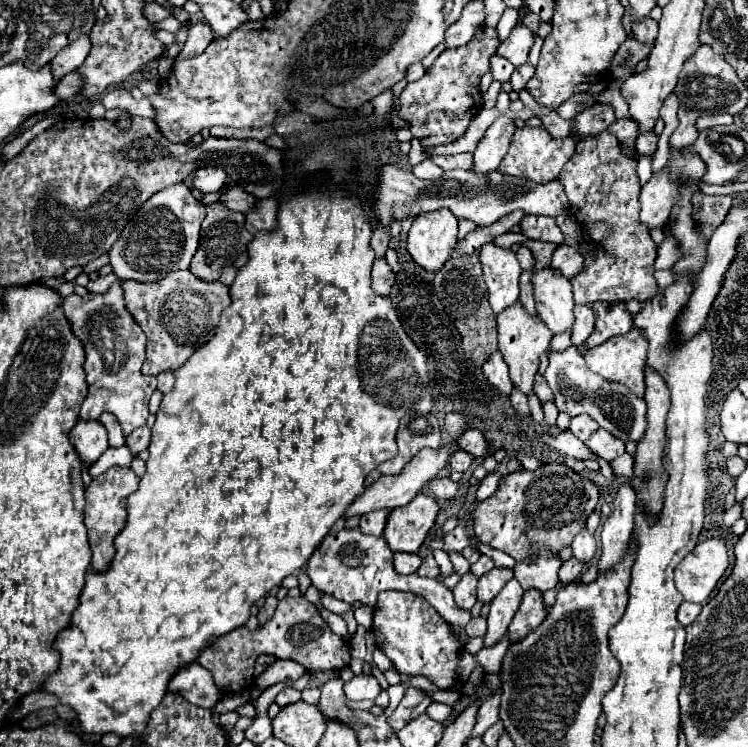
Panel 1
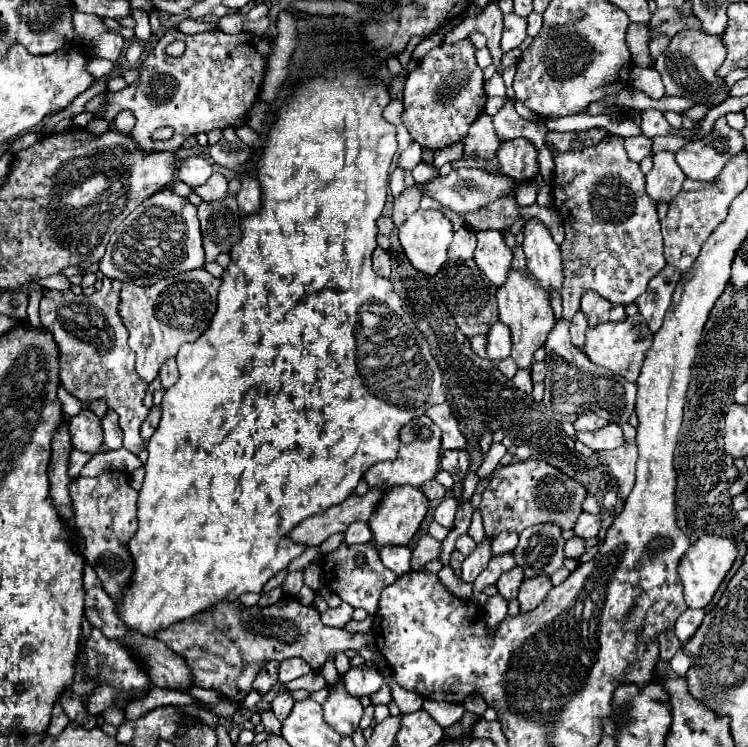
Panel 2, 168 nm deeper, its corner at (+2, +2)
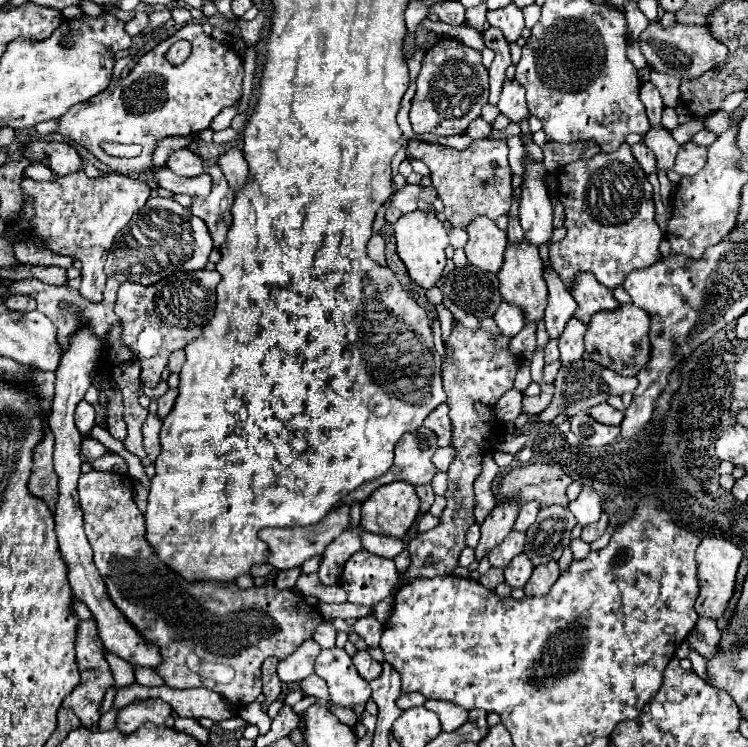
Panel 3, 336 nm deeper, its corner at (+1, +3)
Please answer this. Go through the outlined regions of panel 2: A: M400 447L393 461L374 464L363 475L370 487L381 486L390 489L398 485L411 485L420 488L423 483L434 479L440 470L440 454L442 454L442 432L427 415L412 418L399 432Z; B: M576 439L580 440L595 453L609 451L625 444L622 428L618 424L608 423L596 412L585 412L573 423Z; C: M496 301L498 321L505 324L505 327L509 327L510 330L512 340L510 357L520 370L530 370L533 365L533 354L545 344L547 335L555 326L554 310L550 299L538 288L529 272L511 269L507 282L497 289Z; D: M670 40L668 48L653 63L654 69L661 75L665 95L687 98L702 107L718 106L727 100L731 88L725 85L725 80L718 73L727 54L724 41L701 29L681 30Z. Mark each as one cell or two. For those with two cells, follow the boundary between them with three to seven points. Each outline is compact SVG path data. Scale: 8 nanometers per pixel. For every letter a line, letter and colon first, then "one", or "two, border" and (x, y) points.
A: one
B: two, border (608, 423), (597, 429), (577, 433)
C: one
D: one

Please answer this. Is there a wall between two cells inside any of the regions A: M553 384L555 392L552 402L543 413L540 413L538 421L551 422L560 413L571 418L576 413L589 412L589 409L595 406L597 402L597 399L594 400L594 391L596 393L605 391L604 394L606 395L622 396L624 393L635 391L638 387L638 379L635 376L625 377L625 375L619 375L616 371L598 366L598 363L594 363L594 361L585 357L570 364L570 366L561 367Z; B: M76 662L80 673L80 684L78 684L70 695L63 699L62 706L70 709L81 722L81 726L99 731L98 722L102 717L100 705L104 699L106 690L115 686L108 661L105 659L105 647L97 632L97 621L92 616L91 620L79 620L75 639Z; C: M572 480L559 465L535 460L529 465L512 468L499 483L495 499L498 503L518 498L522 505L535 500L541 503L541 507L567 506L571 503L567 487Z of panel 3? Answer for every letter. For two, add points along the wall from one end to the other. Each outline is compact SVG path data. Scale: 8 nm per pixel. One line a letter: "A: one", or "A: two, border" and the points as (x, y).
A: one
B: one
C: one

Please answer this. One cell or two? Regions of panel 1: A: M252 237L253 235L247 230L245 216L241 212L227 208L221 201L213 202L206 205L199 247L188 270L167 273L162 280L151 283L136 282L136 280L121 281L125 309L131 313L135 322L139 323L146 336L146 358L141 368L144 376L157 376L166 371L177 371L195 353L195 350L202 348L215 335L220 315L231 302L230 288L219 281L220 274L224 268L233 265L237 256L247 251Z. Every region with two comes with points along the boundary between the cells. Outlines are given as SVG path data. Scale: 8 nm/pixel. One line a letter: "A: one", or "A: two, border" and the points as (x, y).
A: two, border (188, 268), (200, 279), (218, 281)

